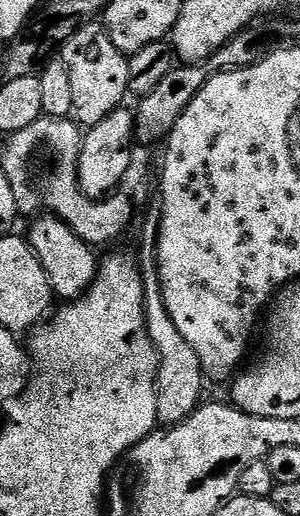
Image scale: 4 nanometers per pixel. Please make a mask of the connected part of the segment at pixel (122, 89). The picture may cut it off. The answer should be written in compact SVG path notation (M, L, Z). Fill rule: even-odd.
M100 21L88 23L82 29L74 32L62 44L62 51L64 51L62 61L70 73L74 100L71 118L84 129L98 125L98 121L102 121L102 117L110 117L110 113L117 111L129 98L129 56L123 55L114 45L114 41L110 41L108 30Z

